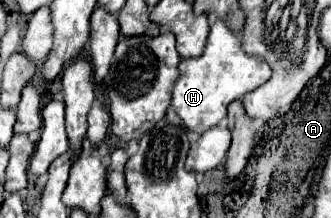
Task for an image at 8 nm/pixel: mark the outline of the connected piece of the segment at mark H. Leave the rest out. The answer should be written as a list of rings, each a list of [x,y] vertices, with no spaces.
[[[214,19],[210,25],[204,53],[196,59],[182,59],[178,71],[180,75],[174,81],[170,105],[182,119],[182,125],[198,135],[220,125],[226,119],[226,107],[232,101],[242,99],[246,93],[264,85],[272,75],[272,69],[264,59],[246,55],[242,51],[240,33],[232,33],[220,19]]]

